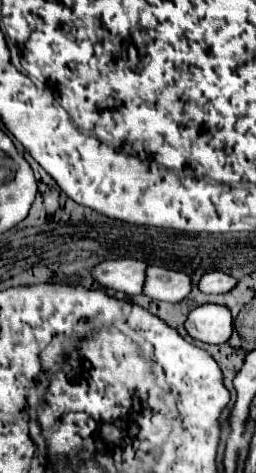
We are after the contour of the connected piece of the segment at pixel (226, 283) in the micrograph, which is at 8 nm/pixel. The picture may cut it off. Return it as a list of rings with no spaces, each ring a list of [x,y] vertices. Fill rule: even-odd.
[[[215,271],[215,273],[205,273],[199,279],[197,287],[203,293],[227,293],[227,291],[231,291],[235,287],[235,283],[237,281],[233,277],[221,273],[221,271]]]

